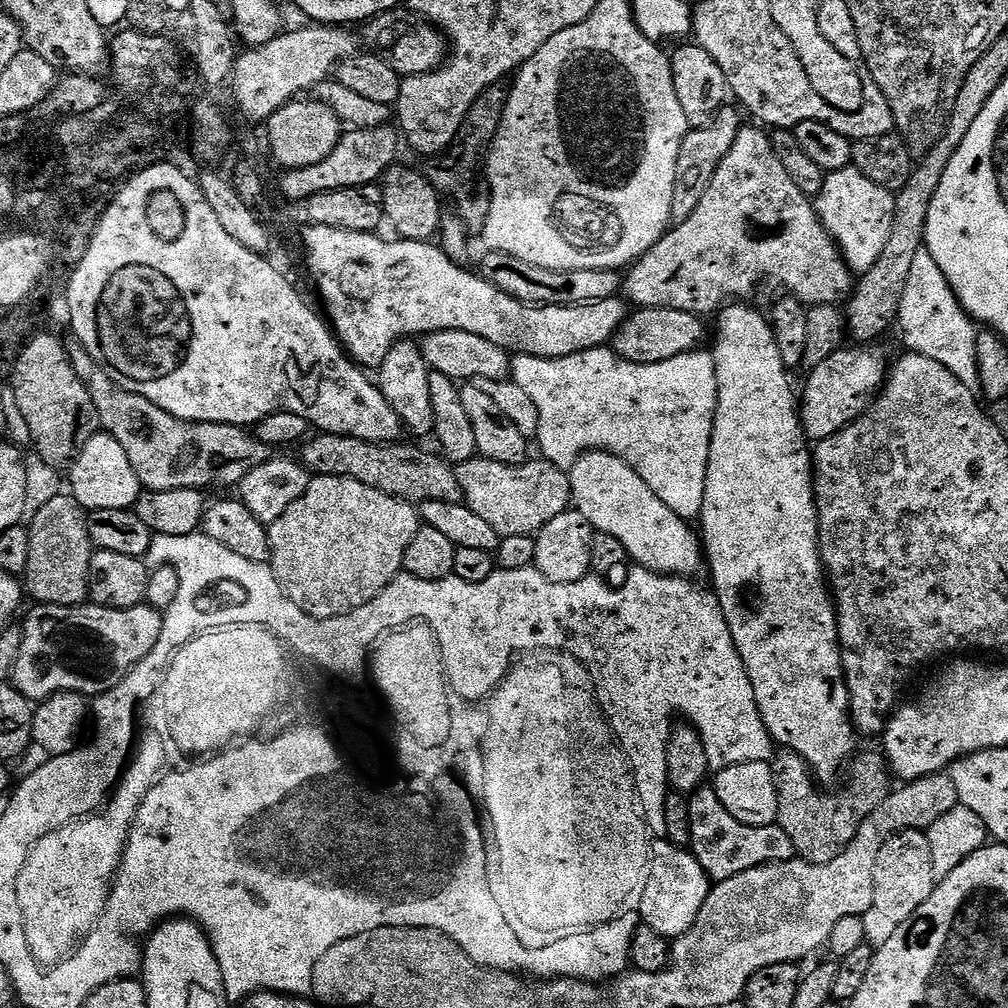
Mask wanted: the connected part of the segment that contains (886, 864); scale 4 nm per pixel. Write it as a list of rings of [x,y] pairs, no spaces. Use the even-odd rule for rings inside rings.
[[[907,828],[904,832],[895,832],[878,850],[878,858],[874,862],[874,902],[872,903],[875,915],[885,916],[889,925],[895,926],[906,922],[926,898],[936,889],[938,878],[934,874],[934,858],[930,858],[930,842],[927,831],[918,828]]]

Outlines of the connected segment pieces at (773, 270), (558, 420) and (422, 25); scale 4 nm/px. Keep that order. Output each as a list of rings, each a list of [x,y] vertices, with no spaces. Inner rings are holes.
[[[741,127],[738,138],[734,138],[734,146],[730,146],[730,154],[726,154],[726,158],[722,158],[718,170],[714,170],[714,178],[710,178],[710,186],[706,186],[706,194],[702,194],[702,202],[698,202],[694,214],[690,214],[690,218],[686,218],[686,222],[669,227],[668,231],[664,233],[664,237],[654,246],[650,246],[650,250],[646,250],[646,254],[642,254],[640,259],[627,269],[622,280],[622,292],[636,308],[686,310],[687,312],[693,312],[695,316],[704,318],[707,317],[707,312],[719,313],[720,309],[729,303],[730,298],[752,298],[748,296],[754,295],[756,287],[759,284],[766,283],[767,280],[772,284],[777,284],[780,288],[785,288],[783,290],[785,293],[795,296],[805,306],[813,304],[839,305],[841,302],[847,301],[848,297],[852,295],[854,273],[845,262],[840,247],[836,245],[832,235],[824,229],[824,224],[820,220],[820,215],[816,212],[813,201],[805,192],[798,190],[798,186],[794,186],[794,178],[790,178],[790,174],[786,174],[786,169],[782,166],[782,162],[778,159],[778,154],[772,145],[771,135],[763,127],[755,127]]]
[[[711,351],[686,352],[657,364],[631,364],[615,354],[600,355],[604,354],[581,354],[563,361],[564,380],[568,384],[556,384],[558,364],[555,360],[521,355],[513,359],[511,379],[522,386],[522,390],[534,398],[534,406],[538,406],[538,430],[534,440],[540,443],[539,455],[554,466],[571,470],[577,458],[586,452],[614,454],[633,468],[638,478],[642,478],[674,514],[683,520],[695,521],[706,494],[706,466],[710,462],[710,438],[718,406],[718,378]]]
[[[401,6],[392,9],[391,12],[381,12],[367,21],[363,28],[364,40],[368,43],[365,45],[372,50],[385,48],[380,50],[386,53],[390,66],[394,66],[394,70],[402,78],[433,72],[436,68],[441,68],[448,59],[448,37],[427,18],[409,12],[407,7]]]

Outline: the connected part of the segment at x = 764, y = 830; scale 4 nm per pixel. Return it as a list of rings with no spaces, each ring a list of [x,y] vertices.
[[[705,786],[698,791],[691,793],[688,796],[688,809],[690,810],[690,851],[695,856],[696,861],[702,866],[702,870],[708,876],[709,881],[719,882],[726,878],[734,878],[734,874],[742,874],[742,870],[750,870],[754,866],[760,866],[762,864],[773,864],[775,860],[790,860],[796,856],[794,846],[790,842],[790,838],[786,834],[786,830],[782,830],[779,824],[767,824],[766,826],[750,826],[746,822],[738,822],[738,818],[734,818],[734,814],[730,814],[726,810],[726,806],[722,806],[722,802],[718,802],[718,794],[715,787]]]

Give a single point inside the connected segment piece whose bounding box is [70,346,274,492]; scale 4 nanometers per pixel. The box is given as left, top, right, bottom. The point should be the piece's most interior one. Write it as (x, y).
(168, 453)

